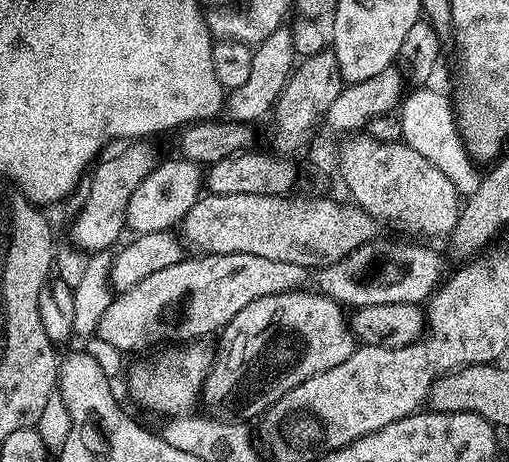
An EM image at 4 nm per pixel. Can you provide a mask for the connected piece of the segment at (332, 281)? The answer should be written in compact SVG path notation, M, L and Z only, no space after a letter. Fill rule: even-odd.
M377 240L365 241L363 245L357 247L356 250L350 251L345 258L337 262L330 263L319 267L313 273L311 269L302 264L292 264L281 260L266 260L266 256L250 256L249 254L205 254L203 256L185 256L180 259L178 264L170 264L170 268L161 268L160 271L154 272L150 276L146 276L146 280L138 280L138 284L134 284L134 288L129 290L121 290L111 299L109 306L102 314L100 322L95 330L95 337L106 340L106 344L114 344L114 348L118 348L120 353L125 356L131 356L135 350L148 350L151 346L159 347L161 344L188 344L193 340L204 340L207 334L215 335L217 332L224 329L226 323L234 320L234 316L238 316L238 312L242 312L242 308L246 308L246 304L254 304L254 300L262 300L262 296L270 296L271 294L281 294L282 292L290 292L291 290L302 290L313 286L316 293L322 294L327 298L332 298L333 301L339 303L344 308L361 308L370 305L382 304L410 304L420 306L427 303L428 299L440 289L445 281L446 275L449 273L448 262L436 250L431 250L431 245L421 244L416 240L404 240L408 242L376 242Z

